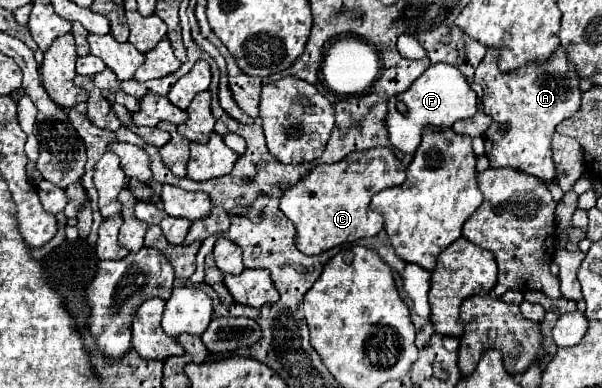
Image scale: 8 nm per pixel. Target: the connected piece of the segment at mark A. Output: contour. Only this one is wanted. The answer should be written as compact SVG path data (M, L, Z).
M558 48L556 56L548 60L546 64L528 64L526 68L520 68L518 72L500 72L496 66L494 52L486 52L484 60L476 68L474 82L478 82L484 88L482 96L482 110L492 116L492 126L484 134L484 146L486 146L486 158L490 160L492 168L516 168L528 174L534 174L542 180L552 180L554 178L554 162L552 162L552 152L550 152L550 138L554 134L554 128L564 120L570 118L580 104L582 92L578 88L578 74L574 68L570 68L566 60L564 48Z

